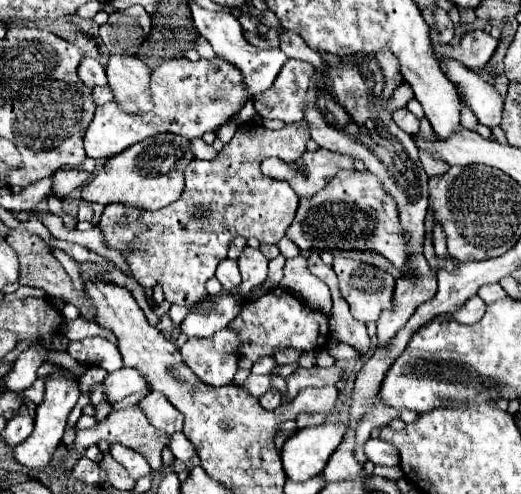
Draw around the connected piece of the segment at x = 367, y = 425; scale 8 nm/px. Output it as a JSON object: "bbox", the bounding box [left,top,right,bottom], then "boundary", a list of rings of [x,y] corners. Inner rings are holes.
{"bbox":[356,395,400,463],"boundary":[[[376,395],[374,403],[372,403],[372,407],[370,407],[370,413],[360,421],[358,431],[356,431],[356,459],[358,459],[360,463],[366,463],[366,455],[364,455],[362,447],[364,447],[366,439],[370,439],[370,431],[376,429],[376,427],[384,427],[384,425],[388,425],[392,419],[398,419],[398,417],[400,417],[400,413],[398,413],[396,409],[390,409],[390,407],[382,405],[380,397]]]}

